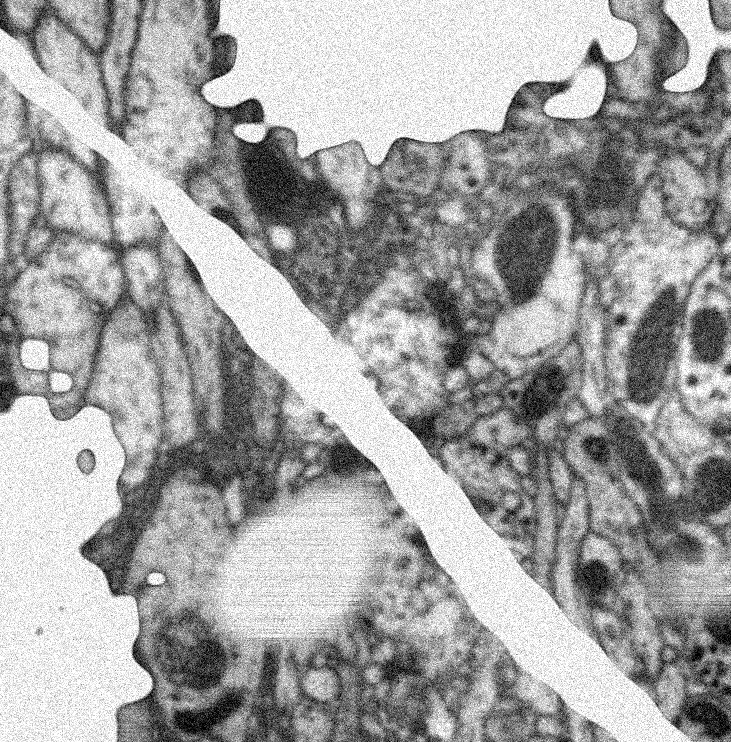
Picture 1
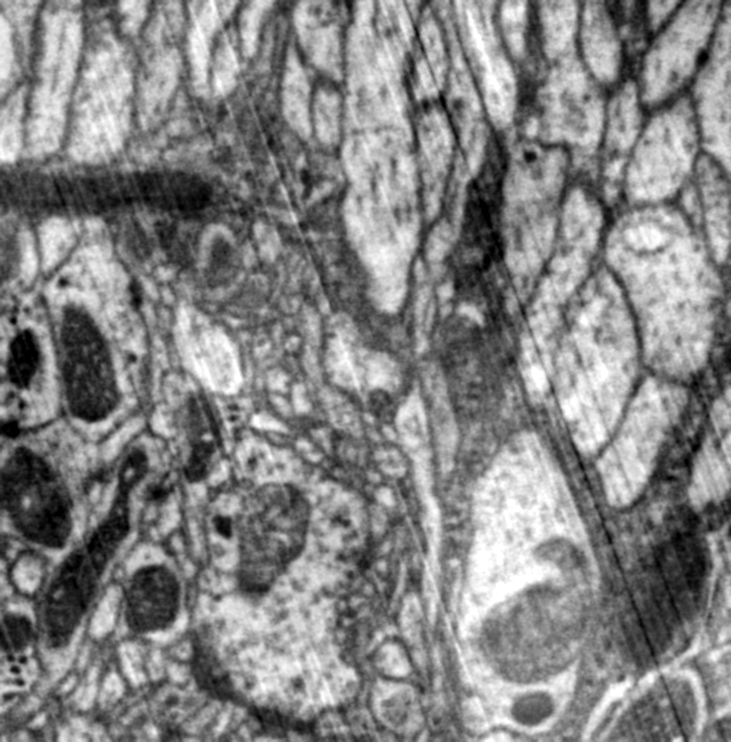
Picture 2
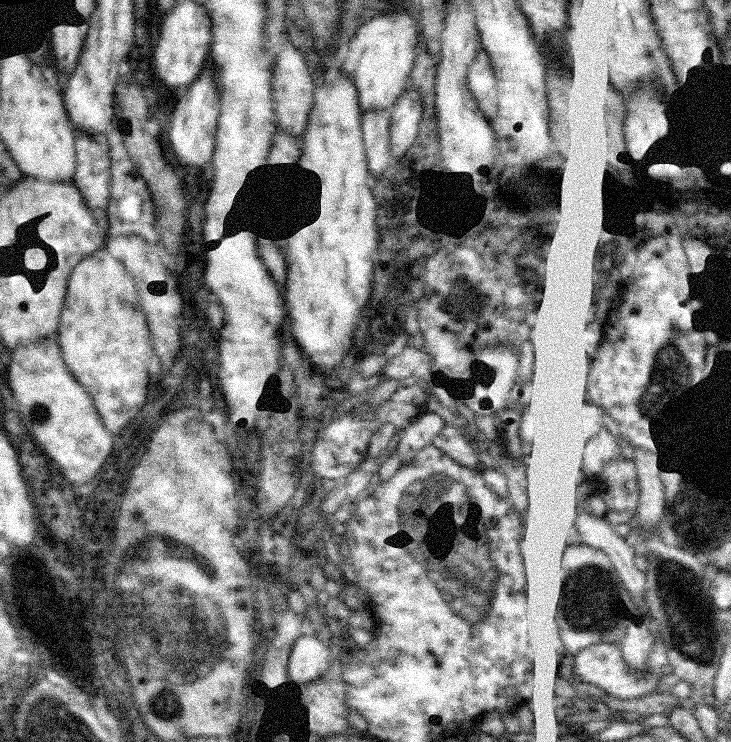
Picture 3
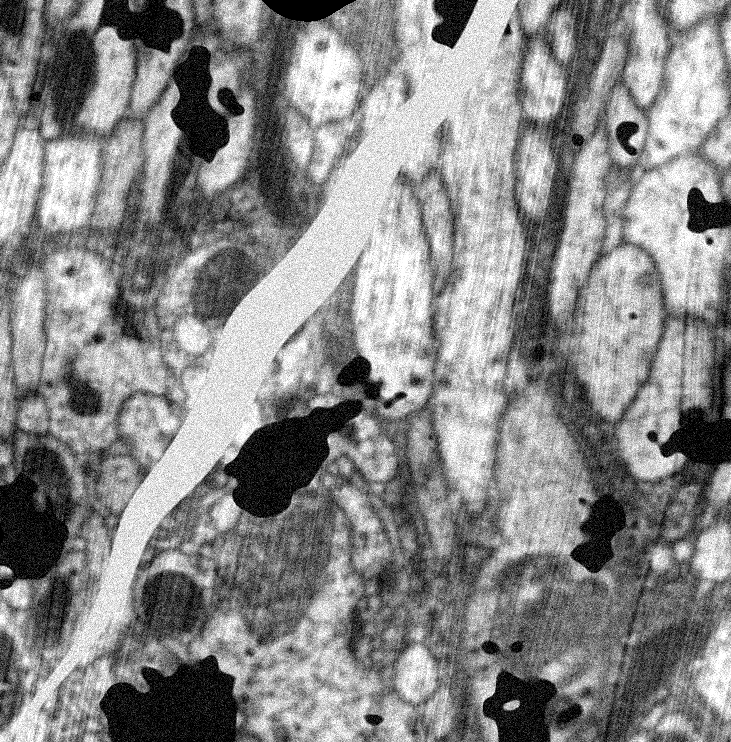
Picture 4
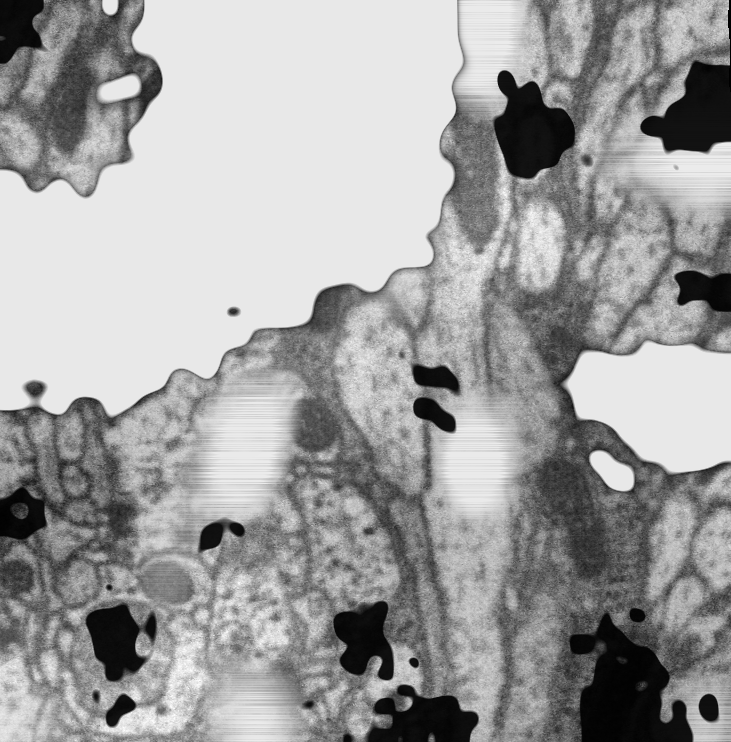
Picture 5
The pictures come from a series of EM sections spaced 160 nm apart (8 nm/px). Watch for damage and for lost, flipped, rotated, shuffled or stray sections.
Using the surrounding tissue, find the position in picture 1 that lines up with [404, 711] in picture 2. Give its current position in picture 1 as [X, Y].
[304, 732]

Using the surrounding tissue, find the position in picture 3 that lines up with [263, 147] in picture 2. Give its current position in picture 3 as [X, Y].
[447, 146]

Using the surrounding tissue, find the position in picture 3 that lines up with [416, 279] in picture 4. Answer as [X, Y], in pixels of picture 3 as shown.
[310, 264]

